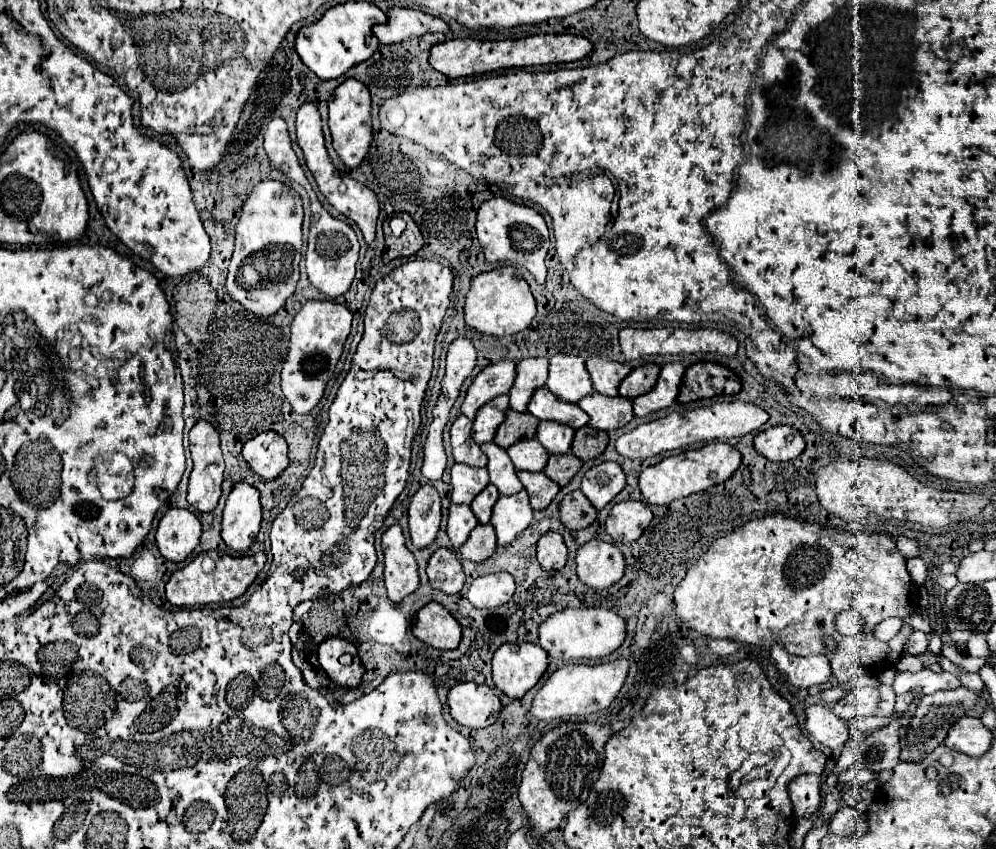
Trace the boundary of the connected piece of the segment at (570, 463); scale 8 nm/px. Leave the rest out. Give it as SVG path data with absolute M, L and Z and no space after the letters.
M566 452L566 454L552 454L544 472L558 486L566 486L580 468L582 468L582 460L578 456L574 456L572 452Z

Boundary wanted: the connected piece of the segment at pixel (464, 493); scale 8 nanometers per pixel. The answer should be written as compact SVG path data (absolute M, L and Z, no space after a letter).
M468 464L452 466L452 502L456 504L472 504L472 500L482 492L488 484L488 470L474 468Z

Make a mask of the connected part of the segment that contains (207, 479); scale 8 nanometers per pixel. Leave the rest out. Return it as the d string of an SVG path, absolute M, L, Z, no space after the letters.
M200 420L190 430L190 452L194 468L188 484L188 502L200 512L212 512L222 494L224 458L212 424Z

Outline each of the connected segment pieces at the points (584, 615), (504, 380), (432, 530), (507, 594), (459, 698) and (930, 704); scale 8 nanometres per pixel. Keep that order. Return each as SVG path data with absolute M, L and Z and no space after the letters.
M580 608L580 610L560 610L540 624L540 646L550 658L578 660L578 658L604 658L610 656L626 638L626 622L614 610L606 608Z
M502 360L486 366L468 388L466 398L462 402L462 414L472 420L480 406L484 406L486 402L500 394L508 394L514 384L514 376L516 376L514 360Z
M422 486L408 506L410 538L416 548L426 548L434 542L440 528L440 496L434 486Z
M508 572L486 574L486 576L478 576L470 584L466 598L476 608L498 608L512 598L514 588L516 588L514 578Z
M464 682L448 692L448 704L452 718L466 728L492 726L502 710L498 692L490 686Z
M960 686L956 690L944 690L944 692L934 692L934 694L922 696L920 702L916 704L916 710L914 710L912 718L910 718L910 726L906 730L906 736L902 738L900 762L920 764L924 760L924 756L932 754L934 748L944 742L944 738L946 738L950 726L954 724L954 720L958 720L964 714L970 714L978 700L980 700L980 696L966 690L964 686Z

